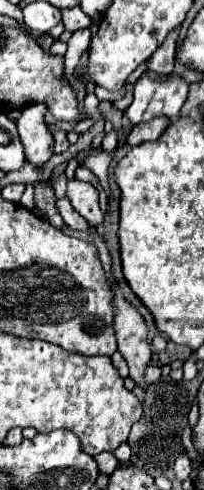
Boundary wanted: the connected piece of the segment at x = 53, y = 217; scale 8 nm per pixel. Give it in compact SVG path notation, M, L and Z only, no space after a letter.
M35 185L35 207L41 209L45 219L49 219L57 229L67 229L63 217L59 217L59 211L55 209L55 201L57 201L57 197L55 197L53 189Z

